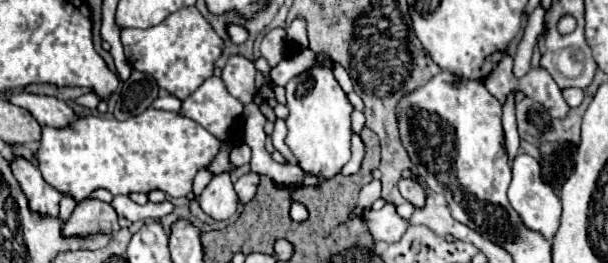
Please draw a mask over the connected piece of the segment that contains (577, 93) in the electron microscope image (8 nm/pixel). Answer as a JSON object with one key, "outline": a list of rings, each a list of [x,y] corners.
{"outline":[[[563,88],[563,98],[569,106],[579,106],[583,100],[583,90],[579,88]]]}

